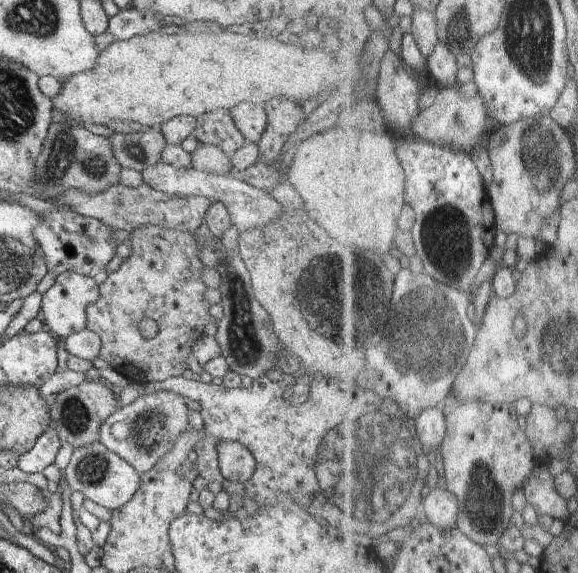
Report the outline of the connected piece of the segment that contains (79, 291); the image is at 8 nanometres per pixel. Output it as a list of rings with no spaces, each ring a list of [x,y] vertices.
[[[75,271],[58,274],[54,284],[42,294],[41,310],[43,313],[40,318],[53,333],[55,332],[59,338],[64,340],[87,328],[86,308],[89,303],[94,303],[99,295],[99,287],[93,277]]]

